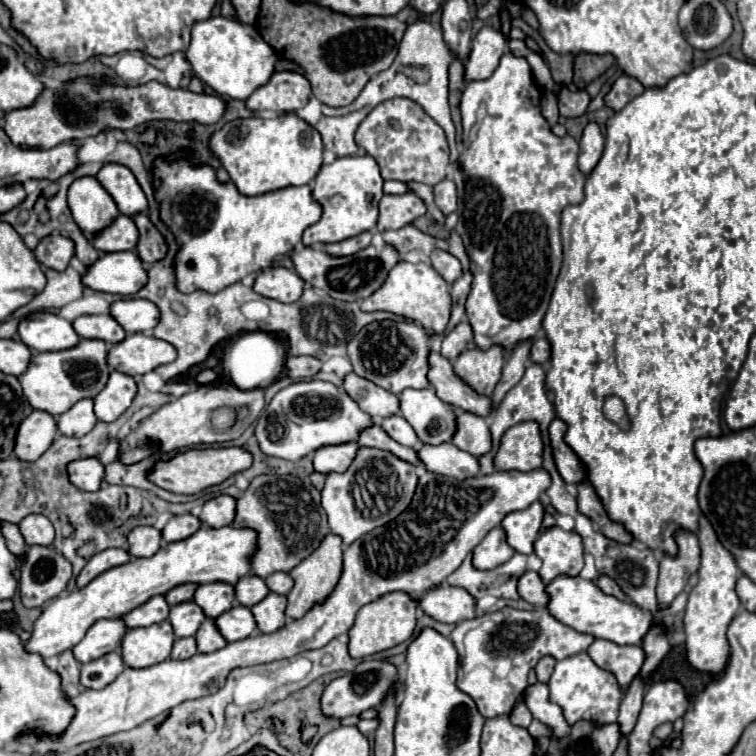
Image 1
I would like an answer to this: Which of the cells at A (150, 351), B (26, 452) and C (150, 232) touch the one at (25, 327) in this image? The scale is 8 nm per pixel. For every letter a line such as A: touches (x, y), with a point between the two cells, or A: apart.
A: apart
B: apart
C: apart

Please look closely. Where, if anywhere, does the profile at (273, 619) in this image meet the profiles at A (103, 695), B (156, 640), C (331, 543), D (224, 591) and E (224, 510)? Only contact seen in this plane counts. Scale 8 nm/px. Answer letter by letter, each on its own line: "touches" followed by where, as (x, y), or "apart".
A: touches (274, 630)
B: apart
C: touches (285, 606)
D: apart
E: apart

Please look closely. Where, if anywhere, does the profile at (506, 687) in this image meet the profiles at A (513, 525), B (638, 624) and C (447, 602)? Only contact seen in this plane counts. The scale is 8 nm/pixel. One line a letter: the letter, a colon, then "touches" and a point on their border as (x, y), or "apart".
A: apart
B: touches (568, 625)
C: touches (465, 619)

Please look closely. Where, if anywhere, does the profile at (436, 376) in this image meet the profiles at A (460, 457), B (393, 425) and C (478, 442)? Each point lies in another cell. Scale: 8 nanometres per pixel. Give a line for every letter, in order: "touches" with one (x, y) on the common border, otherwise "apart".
A: apart
B: apart
C: touches (471, 412)

